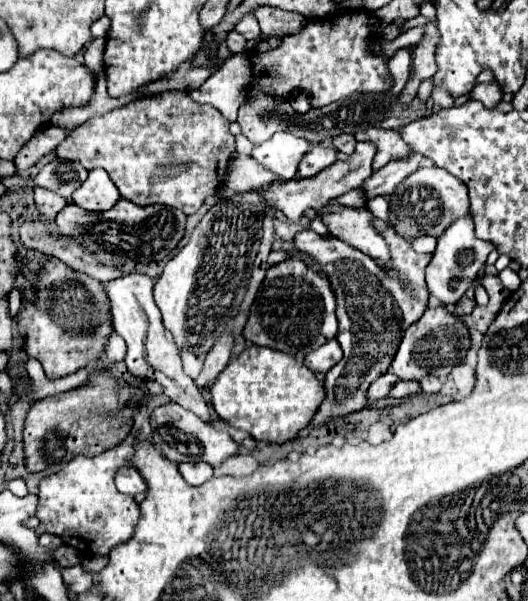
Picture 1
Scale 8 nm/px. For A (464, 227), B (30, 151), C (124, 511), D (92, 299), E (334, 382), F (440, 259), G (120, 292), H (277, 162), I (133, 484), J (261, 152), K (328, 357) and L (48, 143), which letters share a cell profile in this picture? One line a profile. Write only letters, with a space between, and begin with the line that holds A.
A F
B L
C
D
E
G
H J
I
K

